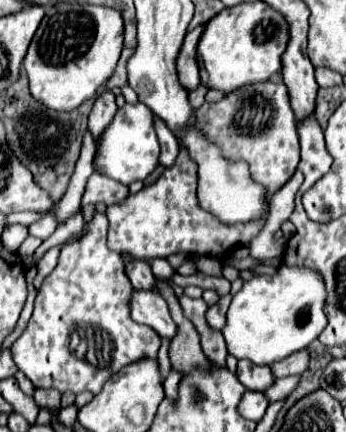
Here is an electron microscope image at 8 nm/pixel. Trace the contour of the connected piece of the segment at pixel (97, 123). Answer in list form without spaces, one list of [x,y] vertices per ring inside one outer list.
[[[105,91],[93,105],[93,111],[89,115],[89,133],[95,139],[95,147],[99,145],[101,133],[111,125],[111,119],[115,117],[117,105],[115,105],[115,95],[111,91]]]

